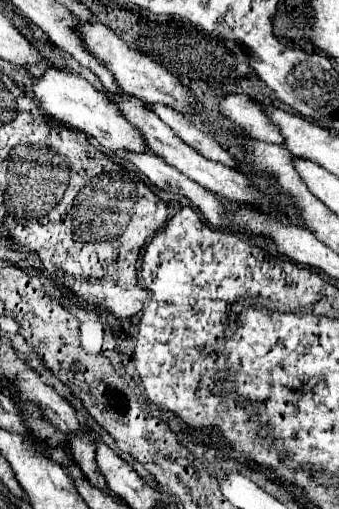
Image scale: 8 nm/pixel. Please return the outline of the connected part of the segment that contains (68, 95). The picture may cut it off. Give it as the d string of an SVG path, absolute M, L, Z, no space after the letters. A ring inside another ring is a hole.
M50 69L42 81L34 81L34 97L40 101L46 113L50 113L54 119L62 121L66 127L74 127L84 131L86 135L92 135L106 151L128 151L128 153L146 153L148 145L142 137L142 131L138 127L130 125L130 121L120 113L118 105L108 99L102 91L94 89L88 81L84 81L78 75L64 73L60 69Z

